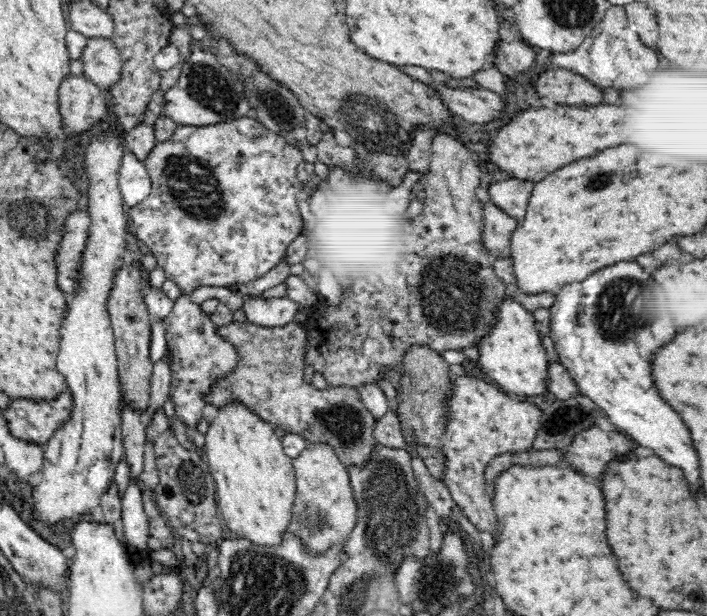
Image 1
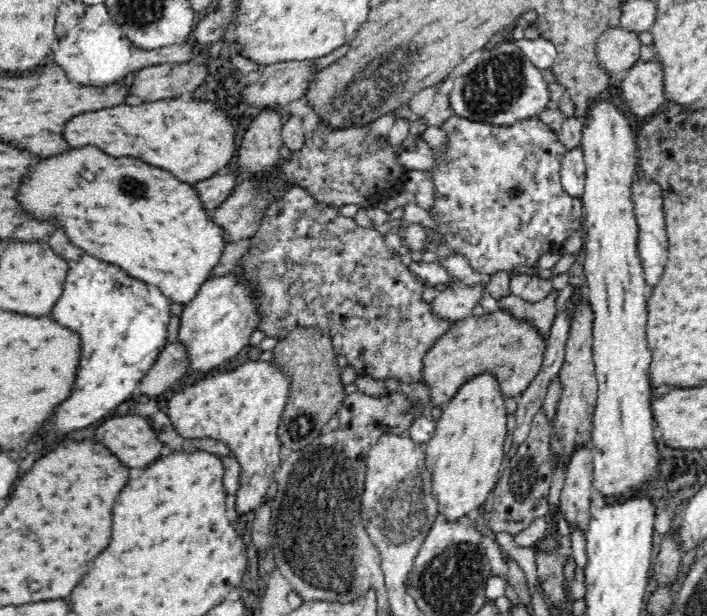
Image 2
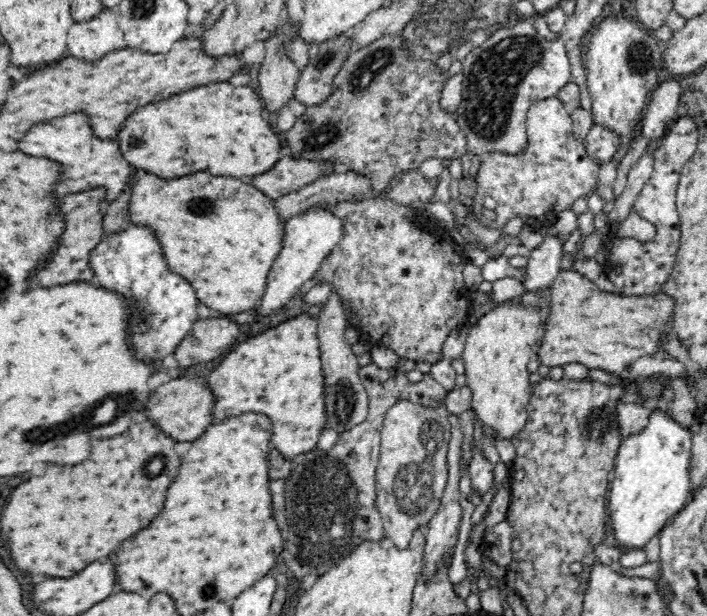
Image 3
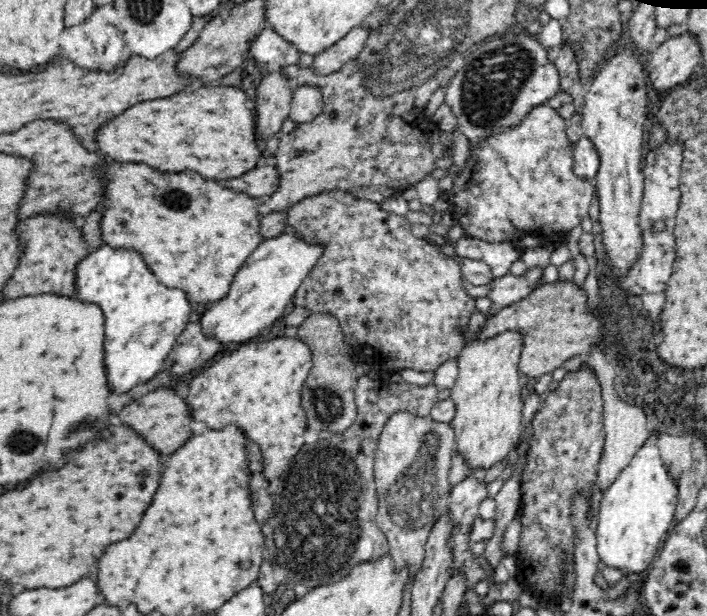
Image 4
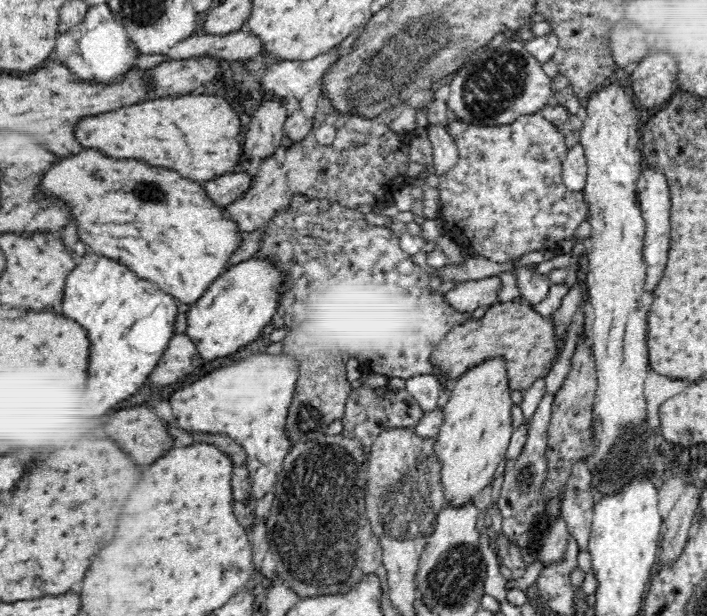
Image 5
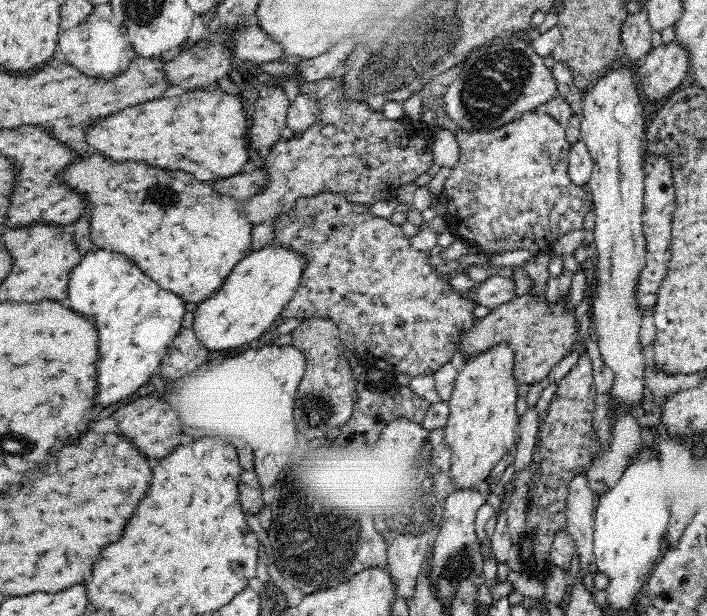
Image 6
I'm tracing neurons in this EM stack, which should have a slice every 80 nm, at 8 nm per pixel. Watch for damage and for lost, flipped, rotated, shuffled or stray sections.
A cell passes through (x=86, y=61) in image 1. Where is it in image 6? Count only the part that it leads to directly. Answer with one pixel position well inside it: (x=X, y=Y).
(x=635, y=33)

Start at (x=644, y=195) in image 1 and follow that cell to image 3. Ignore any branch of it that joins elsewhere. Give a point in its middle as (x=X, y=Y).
(x=222, y=236)

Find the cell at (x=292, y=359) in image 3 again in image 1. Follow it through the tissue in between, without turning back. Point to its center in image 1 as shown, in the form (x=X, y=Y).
(x=484, y=422)

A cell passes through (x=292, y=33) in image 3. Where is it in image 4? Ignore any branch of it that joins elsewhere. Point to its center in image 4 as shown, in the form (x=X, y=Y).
(x=274, y=100)

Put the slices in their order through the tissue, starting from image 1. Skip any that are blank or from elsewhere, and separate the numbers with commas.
1, 2, 5, 6, 4, 3

